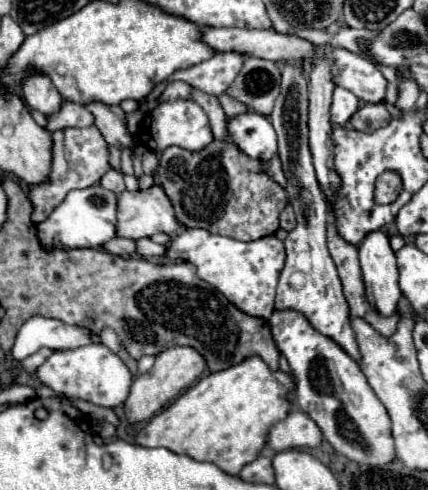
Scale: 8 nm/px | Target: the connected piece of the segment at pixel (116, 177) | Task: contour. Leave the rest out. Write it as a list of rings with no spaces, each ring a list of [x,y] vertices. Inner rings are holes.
[[[115,169],[107,171],[107,173],[101,177],[101,185],[103,185],[105,189],[113,191],[113,193],[121,193],[121,191],[125,191],[125,183],[123,183],[123,177],[121,177],[121,173],[117,173]]]

